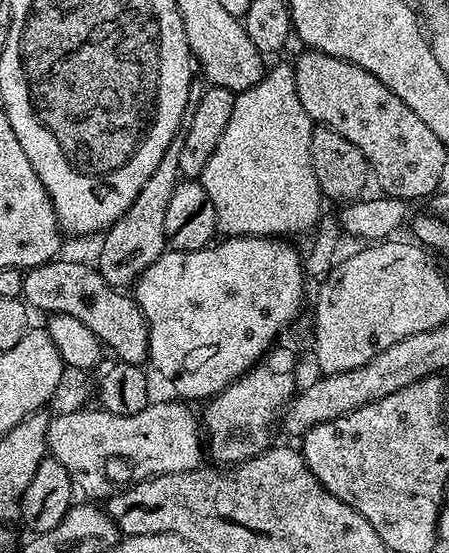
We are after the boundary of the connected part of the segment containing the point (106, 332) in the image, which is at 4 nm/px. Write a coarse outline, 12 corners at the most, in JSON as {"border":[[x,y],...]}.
{"border":[[55,259],[27,270],[23,300],[73,315],[118,361],[145,366],[133,296],[97,268]]}

